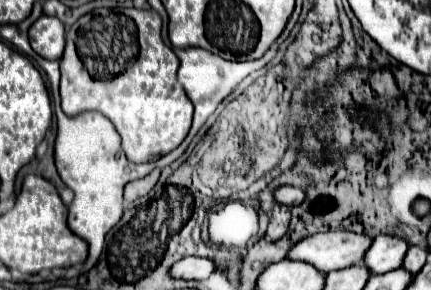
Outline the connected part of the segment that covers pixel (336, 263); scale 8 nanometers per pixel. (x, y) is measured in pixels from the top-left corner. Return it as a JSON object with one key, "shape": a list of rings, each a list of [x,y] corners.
{"shape":[[[336,230],[304,238],[296,246],[292,246],[286,258],[310,262],[318,266],[318,270],[324,270],[324,274],[328,274],[332,270],[348,268],[362,262],[370,246],[372,238],[366,234]]]}

